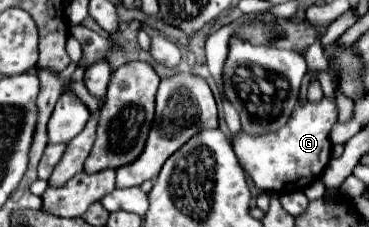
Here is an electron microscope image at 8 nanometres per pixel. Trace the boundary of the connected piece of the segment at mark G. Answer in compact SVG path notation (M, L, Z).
M323 97L323 101L317 105L297 105L289 123L281 127L277 133L269 133L265 137L249 137L241 131L237 137L233 137L233 149L241 167L259 189L275 193L303 191L309 183L321 177L325 165L331 161L329 131L335 125L335 121L337 105Z

